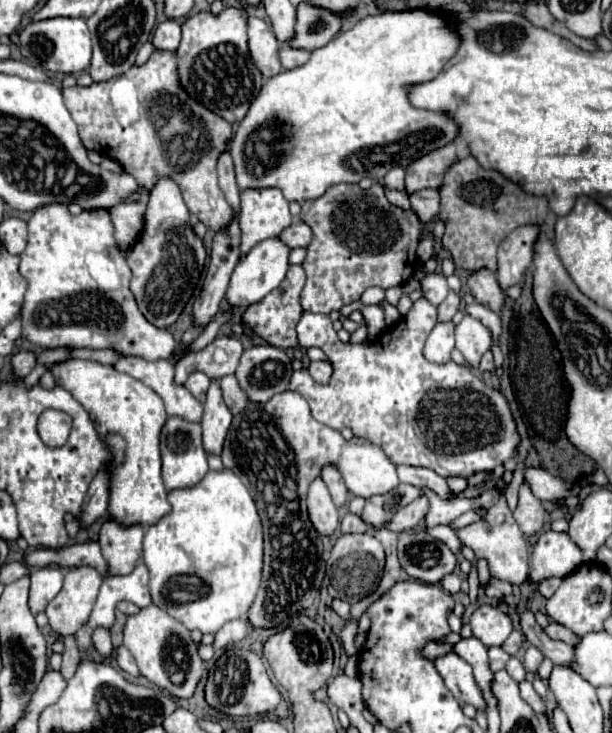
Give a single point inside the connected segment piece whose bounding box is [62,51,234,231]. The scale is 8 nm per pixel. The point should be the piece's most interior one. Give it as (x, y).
(144, 119)

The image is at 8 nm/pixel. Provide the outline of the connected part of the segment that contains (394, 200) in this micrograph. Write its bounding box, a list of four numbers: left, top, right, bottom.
[386,191,412,209]

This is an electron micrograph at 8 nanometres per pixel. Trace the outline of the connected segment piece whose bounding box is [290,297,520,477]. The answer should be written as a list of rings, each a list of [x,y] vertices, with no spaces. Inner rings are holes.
[[[424,297],[414,301],[410,311],[400,319],[400,323],[388,329],[380,341],[372,345],[352,345],[340,343],[332,321],[322,313],[304,313],[298,323],[298,343],[302,347],[320,347],[332,361],[334,373],[328,385],[318,385],[310,379],[306,369],[294,371],[290,379],[290,389],[306,397],[312,417],[332,429],[350,427],[356,437],[368,439],[382,447],[388,459],[396,465],[430,467],[440,477],[470,477],[480,471],[492,471],[496,465],[504,465],[518,453],[520,435],[514,425],[514,417],[504,395],[488,387],[480,377],[468,367],[460,367],[454,361],[446,365],[428,363],[422,355],[426,335],[436,325],[436,307]]]

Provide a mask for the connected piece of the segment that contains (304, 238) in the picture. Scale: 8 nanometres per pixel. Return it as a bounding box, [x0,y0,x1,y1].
[280,221,312,249]

